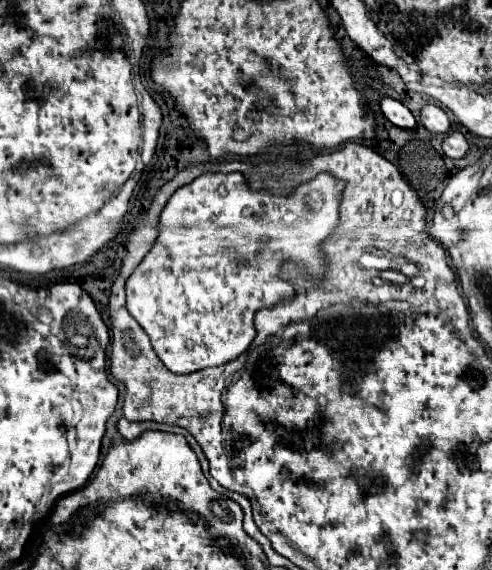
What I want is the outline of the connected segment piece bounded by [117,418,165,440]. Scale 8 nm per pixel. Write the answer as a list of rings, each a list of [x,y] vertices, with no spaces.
[[[121,418],[119,424],[117,424],[117,428],[119,428],[119,432],[121,432],[121,436],[125,440],[135,440],[145,430],[163,430],[165,424],[155,424],[155,422],[129,422],[129,420]]]

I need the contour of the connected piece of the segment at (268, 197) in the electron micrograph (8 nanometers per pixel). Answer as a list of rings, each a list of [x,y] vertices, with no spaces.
[[[207,172],[197,176],[191,184],[181,186],[171,200],[167,202],[165,210],[161,212],[161,220],[159,220],[159,238],[155,242],[155,246],[151,248],[151,252],[141,260],[141,264],[133,270],[133,274],[127,278],[125,282],[125,292],[129,294],[129,314],[139,322],[139,326],[147,332],[147,336],[151,338],[151,346],[155,350],[155,354],[159,356],[159,360],[175,374],[191,374],[209,366],[221,366],[227,364],[231,360],[235,360],[239,354],[243,354],[249,344],[253,342],[253,338],[257,336],[253,318],[257,314],[257,310],[261,308],[271,308],[275,304],[281,304],[283,300],[291,300],[295,294],[293,284],[289,284],[287,280],[281,278],[281,266],[283,262],[293,262],[297,264],[297,268],[301,268],[301,272],[305,276],[309,276],[309,280],[313,280],[315,284],[319,284],[323,280],[323,274],[327,270],[327,262],[325,262],[325,252],[323,252],[323,242],[333,234],[333,230],[339,224],[339,206],[343,200],[343,190],[345,190],[345,182],[335,178],[333,174],[325,172],[325,174],[317,174],[313,180],[299,184],[291,194],[287,196],[277,196],[271,194],[269,190],[261,188],[255,190],[249,186],[247,178],[241,172],[231,172],[231,174],[223,174],[223,172]]]

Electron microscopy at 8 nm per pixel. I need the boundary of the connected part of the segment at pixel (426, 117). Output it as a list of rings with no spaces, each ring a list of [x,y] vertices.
[[[429,104],[421,110],[419,122],[433,134],[445,134],[451,128],[451,120],[447,118],[447,114],[439,106],[433,106],[433,104]]]

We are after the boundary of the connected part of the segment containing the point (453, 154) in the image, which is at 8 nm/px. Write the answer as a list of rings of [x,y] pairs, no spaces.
[[[459,130],[447,132],[447,136],[443,140],[443,152],[445,152],[445,156],[457,160],[457,158],[463,158],[467,154],[467,150],[469,150],[469,144],[467,144],[465,136]]]

